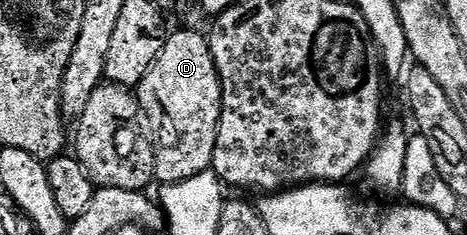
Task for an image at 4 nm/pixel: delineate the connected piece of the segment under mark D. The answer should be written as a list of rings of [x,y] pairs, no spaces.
[[[176,32],[165,39],[156,61],[146,70],[142,82],[135,89],[134,95],[140,101],[140,111],[152,123],[156,131],[154,147],[156,150],[156,180],[161,185],[181,183],[194,178],[203,171],[211,169],[214,158],[214,146],[218,138],[218,126],[222,114],[222,86],[214,58],[210,54],[208,37],[200,32]]]

